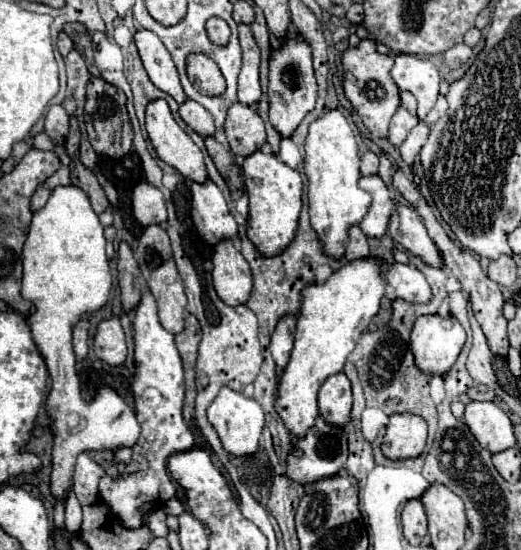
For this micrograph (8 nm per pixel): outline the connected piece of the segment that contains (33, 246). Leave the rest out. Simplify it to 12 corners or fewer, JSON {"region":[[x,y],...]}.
{"region":[[83,190],[33,214],[21,296],[53,388],[51,494],[79,452],[133,446],[113,388],[79,396],[73,326],[111,292],[103,226]]}

